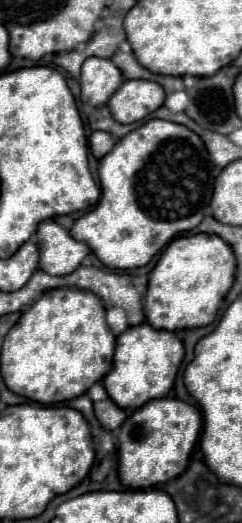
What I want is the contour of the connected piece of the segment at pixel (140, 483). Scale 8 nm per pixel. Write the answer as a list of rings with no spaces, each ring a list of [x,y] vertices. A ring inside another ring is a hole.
[[[154,399],[136,409],[120,427],[118,433],[118,479],[132,489],[148,489],[166,483],[188,467],[190,451],[198,439],[202,415],[198,409],[180,399]]]

